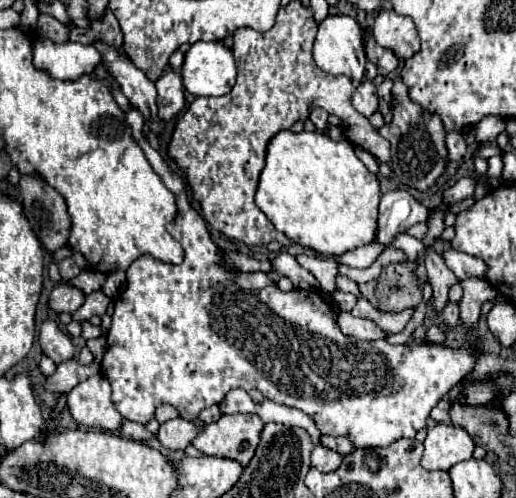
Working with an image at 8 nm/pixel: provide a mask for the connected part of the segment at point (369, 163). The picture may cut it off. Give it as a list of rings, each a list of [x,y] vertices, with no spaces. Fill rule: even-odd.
[[[356,148],[356,156],[366,164],[366,168],[368,168],[372,174],[378,176],[378,162],[376,162],[376,158],[374,158],[370,152],[366,152],[366,150],[362,150],[362,148]]]

